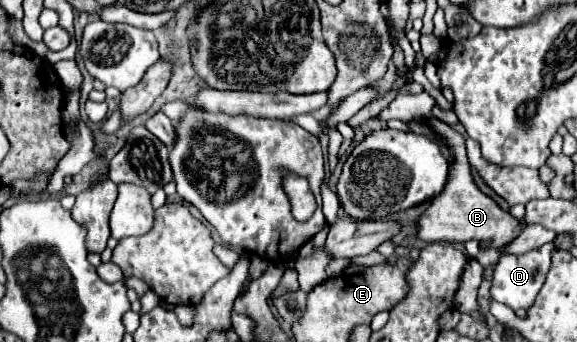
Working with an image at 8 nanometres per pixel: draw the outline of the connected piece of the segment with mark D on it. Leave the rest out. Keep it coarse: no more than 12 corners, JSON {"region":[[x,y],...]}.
{"region":[[555,244],[501,254],[491,298],[529,308],[551,266]]}

